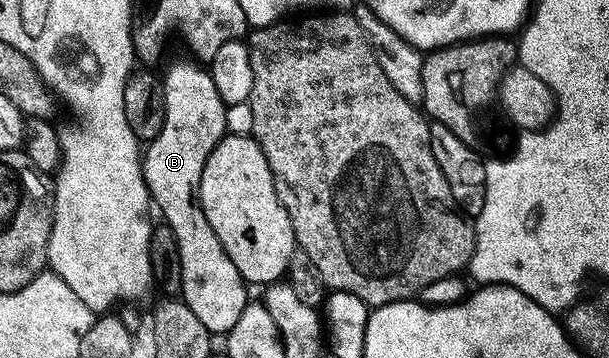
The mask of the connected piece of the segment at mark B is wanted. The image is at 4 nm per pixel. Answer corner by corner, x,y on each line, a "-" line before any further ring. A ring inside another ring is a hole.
202,65
175,66
162,79
163,95
167,101
165,108
165,128
161,128
161,136
146,147
142,159
143,179
147,181
147,192
154,205
163,213
162,221
173,228
173,236
177,236
177,248
181,252
181,287
182,301
193,308
193,316
205,324
205,328
213,336
226,336
233,328
237,328
237,320
241,320
241,312
249,305
247,298
248,283
244,282
241,272
237,272
237,264
229,260
221,240
217,240
217,232
209,228
209,220
205,220
203,206
199,203
201,176
205,172
205,164
209,156
217,148
217,144
228,137
227,103
221,100
221,92
217,92
217,84
213,80
210,69

